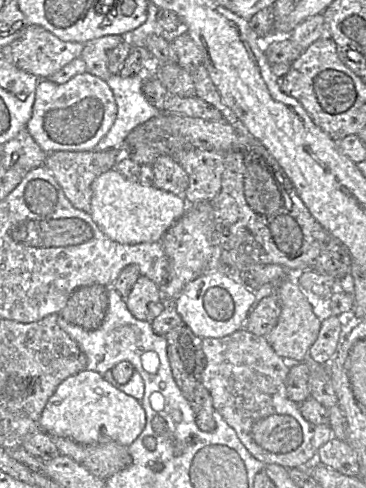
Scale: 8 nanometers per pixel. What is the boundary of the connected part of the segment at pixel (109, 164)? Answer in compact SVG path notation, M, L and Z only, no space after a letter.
M124 146L105 151L57 151L47 154L44 166L53 175L72 206L90 214L93 181L104 172L114 169L116 163L125 158L127 153Z

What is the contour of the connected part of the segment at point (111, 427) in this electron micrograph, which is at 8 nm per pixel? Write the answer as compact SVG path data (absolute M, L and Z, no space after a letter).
M84 370L66 378L47 401L39 429L85 445L114 441L128 447L142 433L146 414L141 402L118 390L95 371Z

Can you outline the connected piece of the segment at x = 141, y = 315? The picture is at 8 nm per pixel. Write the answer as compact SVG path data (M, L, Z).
M140 276L126 298L126 305L130 313L138 320L151 321L150 304L163 302L161 292L155 282L146 276Z

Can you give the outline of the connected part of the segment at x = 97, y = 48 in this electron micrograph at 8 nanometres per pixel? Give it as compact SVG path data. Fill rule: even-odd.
M108 35L85 43L81 58L85 61L86 72L108 80L112 75L108 69L109 52L124 40L125 36Z

